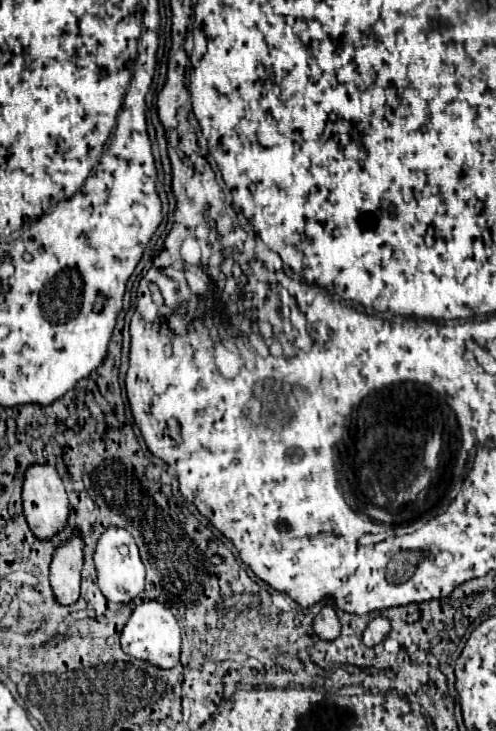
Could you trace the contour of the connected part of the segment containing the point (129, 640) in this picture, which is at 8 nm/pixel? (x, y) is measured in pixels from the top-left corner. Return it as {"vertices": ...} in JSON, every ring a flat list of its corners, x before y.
{"vertices":[[155,599,141,601,133,609,133,615,121,633,121,647,125,653,143,659,147,663,153,663,161,669,175,667,179,663,179,651,181,651,181,629,171,609]]}

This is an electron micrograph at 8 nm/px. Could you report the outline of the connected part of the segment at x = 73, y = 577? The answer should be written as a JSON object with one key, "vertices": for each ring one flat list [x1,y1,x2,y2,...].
{"vertices":[[71,533,71,537,61,543,51,561,51,587,61,605,71,605,79,597,79,583,81,583,81,569,85,559,85,543,79,533]]}

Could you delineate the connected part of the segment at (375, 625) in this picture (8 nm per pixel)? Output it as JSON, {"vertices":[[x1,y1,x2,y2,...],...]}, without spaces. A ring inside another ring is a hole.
{"vertices":[[375,617,373,621,369,621,367,629,363,631,363,643,367,647,375,647,379,645,391,631,391,623,387,617]]}

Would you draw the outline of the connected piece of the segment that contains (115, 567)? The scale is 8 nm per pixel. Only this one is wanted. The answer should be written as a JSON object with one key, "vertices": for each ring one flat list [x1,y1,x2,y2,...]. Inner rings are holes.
{"vertices":[[109,527,97,543,95,549,95,567,97,567,97,581,99,581,99,589,103,591,103,595,109,601,115,603,129,603,131,599,135,599,145,585,145,565,139,557,139,549,135,545,135,539,131,537,129,531,121,529,121,527]]}

